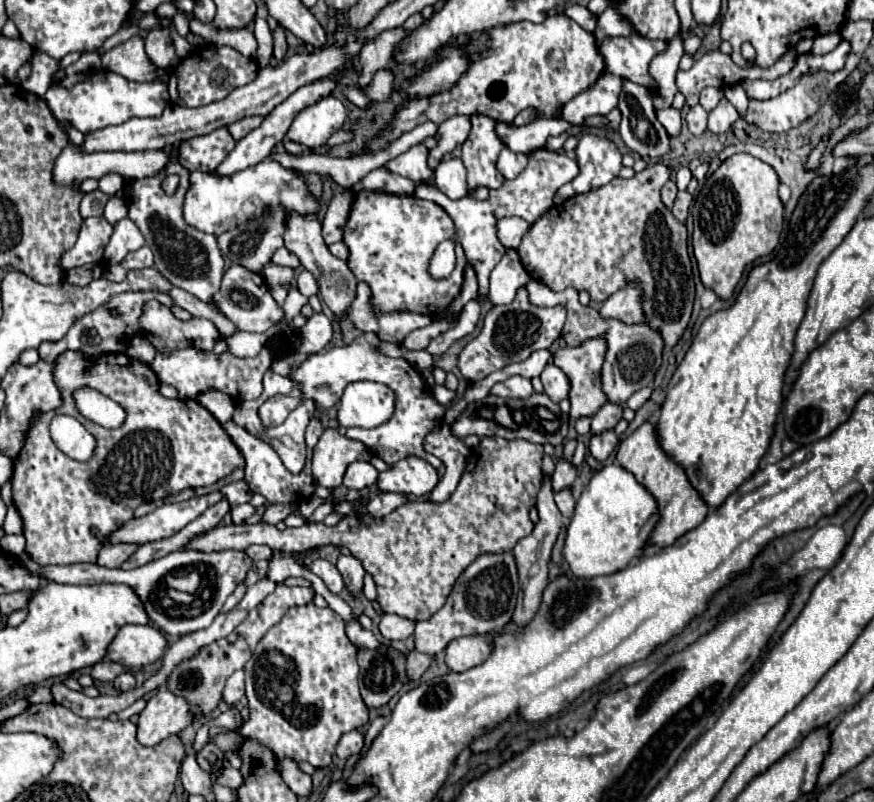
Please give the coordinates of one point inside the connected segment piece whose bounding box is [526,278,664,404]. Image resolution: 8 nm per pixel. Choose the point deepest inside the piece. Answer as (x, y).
(634, 352)

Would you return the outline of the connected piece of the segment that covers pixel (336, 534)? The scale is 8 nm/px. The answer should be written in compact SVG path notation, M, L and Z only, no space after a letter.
M488 436L472 450L458 488L442 504L414 500L396 508L386 518L358 518L358 510L368 502L368 498L358 498L354 510L342 516L332 528L324 524L304 524L300 528L278 530L266 522L254 526L220 524L194 536L184 550L246 550L252 544L266 544L272 550L302 552L330 544L346 546L362 562L364 570L374 576L378 588L376 602L382 612L398 614L414 622L426 620L446 604L454 582L478 554L510 552L518 540L532 532L534 524L528 518L528 510L540 490L542 456L542 444Z

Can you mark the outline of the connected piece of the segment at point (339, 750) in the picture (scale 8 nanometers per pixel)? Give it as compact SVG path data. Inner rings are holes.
M358 730L346 732L346 734L340 738L338 746L336 746L336 756L346 760L346 758L350 758L350 756L360 754L362 746L364 746L364 736L362 736Z

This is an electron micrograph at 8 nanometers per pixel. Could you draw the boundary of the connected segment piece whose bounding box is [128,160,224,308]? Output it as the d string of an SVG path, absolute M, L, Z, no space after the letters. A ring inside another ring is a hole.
M174 160L164 172L152 178L134 180L132 188L132 200L128 200L128 218L134 220L134 224L140 228L140 232L146 238L146 246L154 252L154 268L174 286L190 292L198 300L206 302L208 306L216 308L210 298L214 298L214 290L218 290L224 274L224 258L218 250L218 242L214 234L200 232L192 226L188 226L182 218L182 198L190 186L188 182L190 172L184 170L178 160ZM168 174L178 174L180 184L178 190L170 196L162 188L162 180Z

